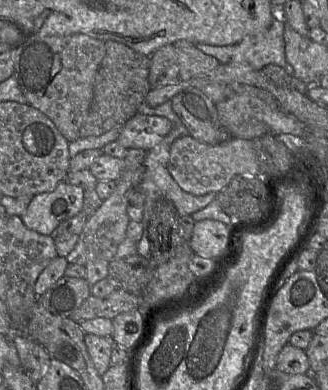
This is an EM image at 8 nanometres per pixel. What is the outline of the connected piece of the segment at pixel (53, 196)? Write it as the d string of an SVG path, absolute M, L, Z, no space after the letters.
M62 181L54 191L34 196L20 218L28 229L52 236L63 221L82 211L83 190Z

